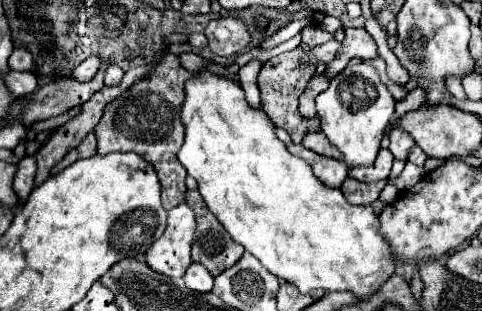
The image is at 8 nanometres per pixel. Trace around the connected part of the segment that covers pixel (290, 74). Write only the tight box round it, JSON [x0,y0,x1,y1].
[257,25,333,143]

